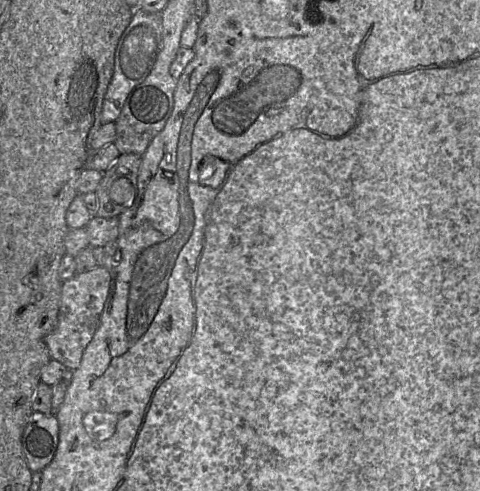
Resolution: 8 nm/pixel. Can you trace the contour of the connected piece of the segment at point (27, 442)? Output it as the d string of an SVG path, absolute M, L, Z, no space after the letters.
M33 412L22 435L22 449L32 473L41 472L53 460L59 440L56 417Z

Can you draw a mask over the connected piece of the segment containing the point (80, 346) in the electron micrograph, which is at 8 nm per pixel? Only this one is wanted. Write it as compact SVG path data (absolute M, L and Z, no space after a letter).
M104 266L77 274L62 283L57 326L45 338L45 344L50 358L60 362L70 371L80 366L83 352L95 334L110 293L111 283L112 272Z

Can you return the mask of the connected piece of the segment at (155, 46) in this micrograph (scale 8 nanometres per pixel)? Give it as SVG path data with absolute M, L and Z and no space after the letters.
M141 8L134 9L132 19L119 39L116 48L114 72L102 106L102 124L116 122L123 110L128 95L147 78L161 49L162 21L160 14L148 13Z

